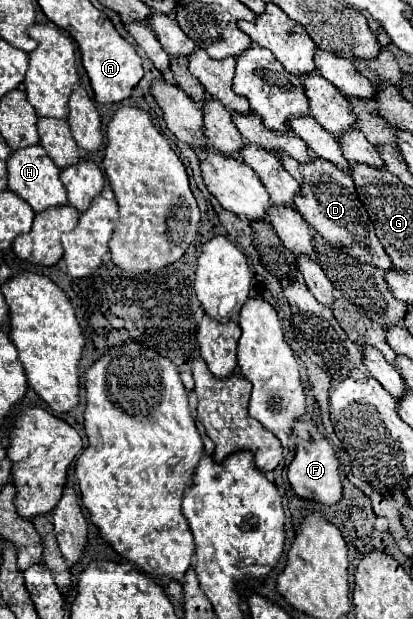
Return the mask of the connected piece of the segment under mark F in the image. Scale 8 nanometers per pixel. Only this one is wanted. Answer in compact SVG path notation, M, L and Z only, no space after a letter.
M297 440L297 454L289 466L289 482L295 494L303 500L319 502L323 506L333 506L341 502L343 486L339 480L339 462L335 458L331 444L327 440L311 440L311 442Z

